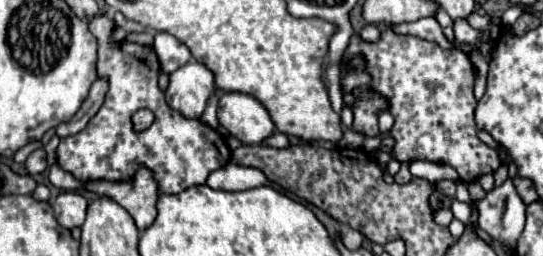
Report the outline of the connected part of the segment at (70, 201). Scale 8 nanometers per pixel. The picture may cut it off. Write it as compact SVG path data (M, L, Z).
M71 191L61 193L53 203L53 211L55 211L57 221L63 227L67 229L81 227L85 221L85 213L87 213L87 199Z

